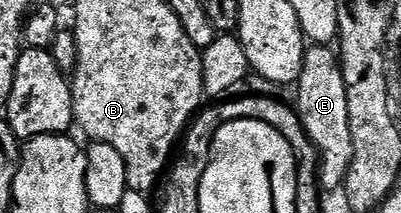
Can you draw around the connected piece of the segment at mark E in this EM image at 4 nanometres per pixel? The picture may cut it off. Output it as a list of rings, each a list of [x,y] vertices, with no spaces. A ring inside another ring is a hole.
[[[311,44],[304,55],[296,82],[296,112],[320,158],[320,185],[323,190],[343,188],[352,163],[352,131],[348,131],[348,91],[344,87],[342,62],[335,50]]]

